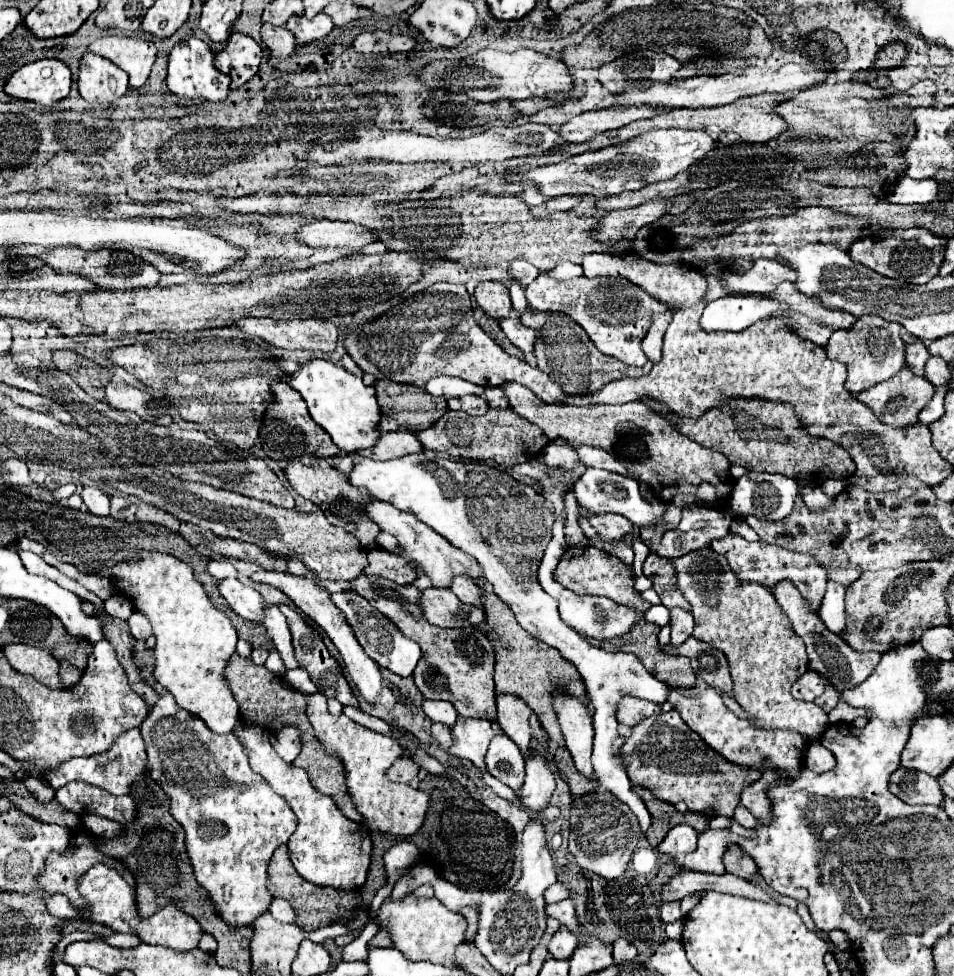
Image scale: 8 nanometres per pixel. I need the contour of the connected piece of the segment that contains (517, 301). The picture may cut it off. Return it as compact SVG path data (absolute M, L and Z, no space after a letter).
M512 281L512 285L510 285L510 299L512 299L514 311L518 311L518 315L522 315L524 311L532 311L532 307L528 305L528 301L524 297L524 289L518 281Z

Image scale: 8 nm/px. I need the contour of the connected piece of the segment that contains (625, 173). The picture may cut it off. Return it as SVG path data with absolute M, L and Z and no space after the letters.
M660 129L660 131L648 131L640 135L640 139L632 139L620 147L608 147L600 151L588 151L584 155L574 155L564 163L558 165L548 165L548 167L538 167L522 175L508 175L510 181L534 181L538 189L548 195L548 197L558 197L558 195L594 195L594 197L610 197L618 195L622 191L638 191L650 183L666 181L672 179L674 175L686 171L692 163L702 159L710 149L714 147L714 141L710 139L708 133L704 131L682 131L682 129Z

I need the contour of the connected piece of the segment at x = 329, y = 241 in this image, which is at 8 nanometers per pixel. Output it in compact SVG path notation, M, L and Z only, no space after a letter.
M310 221L304 223L296 239L310 245L310 247L340 247L340 249L362 249L364 245L378 241L378 237L356 223L346 221Z

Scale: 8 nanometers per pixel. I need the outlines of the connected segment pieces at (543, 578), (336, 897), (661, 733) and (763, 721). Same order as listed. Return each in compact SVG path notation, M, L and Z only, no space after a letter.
M556 517L554 521L554 529L552 529L552 541L548 543L546 547L546 553L544 553L544 559L540 563L540 569L538 569L538 579L540 579L540 585L544 587L544 591L548 595L552 595L558 603L560 603L560 617L570 625L574 627L580 635L588 635L588 637L594 637L594 639L610 639L610 637L618 637L622 633L628 633L630 627L638 621L638 619L646 619L650 623L654 623L658 626L664 627L670 624L670 611L664 607L664 605L652 605L646 613L636 613L634 609L630 607L624 607L624 605L618 605L606 597L592 597L592 595L578 595L574 591L568 591L566 587L562 587L556 579L554 579L554 571L564 555L564 549L566 549L566 541L564 541L564 523L560 517Z
M286 845L278 847L268 861L268 891L270 891L270 895L282 897L292 905L292 909L296 911L296 917L298 917L294 921L294 925L298 925L304 931L316 931L316 929L332 925L332 923L342 923L350 931L358 931L358 929L364 929L370 921L368 913L362 909L362 897L358 891L314 885L314 883L302 879L300 875L296 875L296 869L288 857Z
M676 711L638 723L622 747L622 763L628 769L630 781L648 787L658 799L674 805L684 801L690 811L710 817L732 817L734 809L740 805L742 789L762 777L756 767L740 767L726 761L720 753L706 745Z
M712 549L694 551L680 559L672 559L672 565L678 571L680 591L684 591L684 597L692 603L692 615L696 619L692 635L696 639L690 637L680 647L666 645L664 651L688 657L694 673L700 675L710 687L724 691L730 697L734 693L740 707L750 717L756 717L756 727L792 729L806 733L810 739L820 739L830 721L828 715L816 707L816 703L798 701L790 693L792 683L804 671L808 671L806 647L804 641L794 633L790 619L786 619L772 591L762 585L736 579L728 567L728 561L722 555L716 555Z

